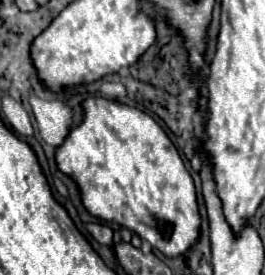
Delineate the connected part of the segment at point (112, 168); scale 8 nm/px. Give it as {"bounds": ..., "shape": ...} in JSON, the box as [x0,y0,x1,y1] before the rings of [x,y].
{"bounds":[55,97,201,257],"shape":[[[89,97],[83,101],[83,109],[85,121],[69,131],[65,143],[57,147],[55,157],[59,169],[77,181],[87,211],[103,221],[127,227],[167,257],[183,255],[199,239],[201,215],[193,179],[185,169],[183,159],[179,157],[171,139],[153,117],[135,107],[107,101],[103,97]]]}

